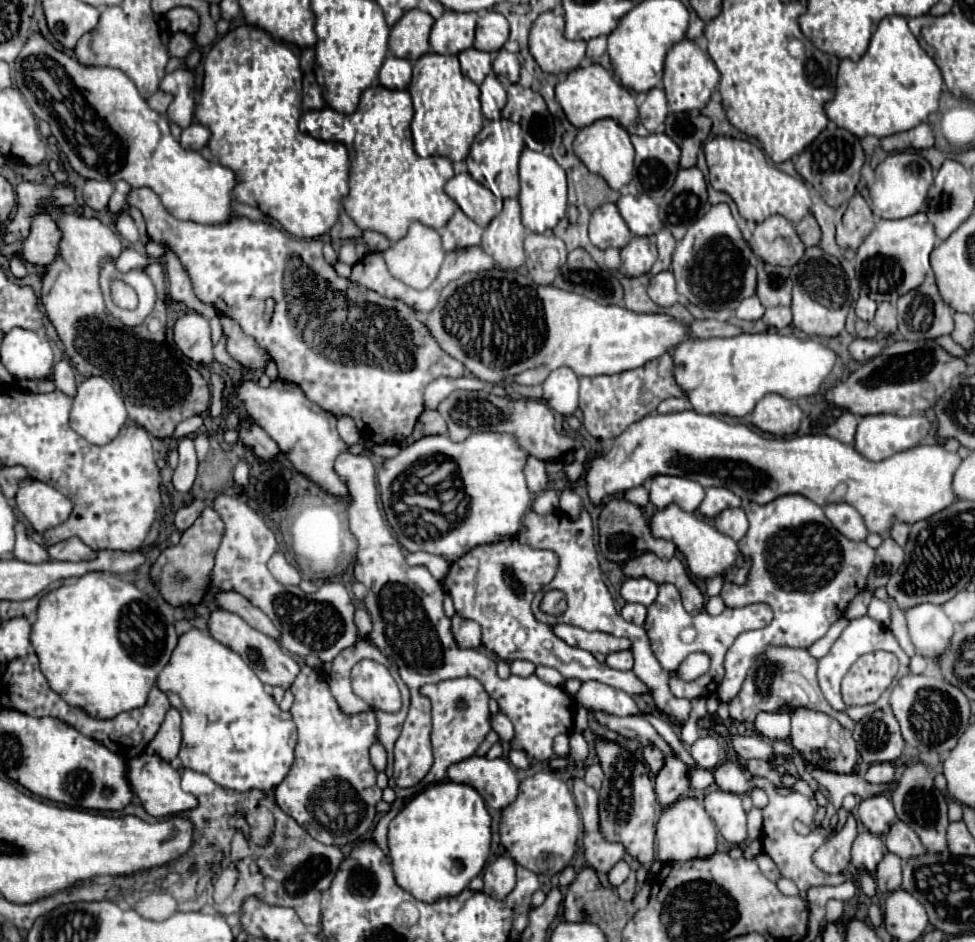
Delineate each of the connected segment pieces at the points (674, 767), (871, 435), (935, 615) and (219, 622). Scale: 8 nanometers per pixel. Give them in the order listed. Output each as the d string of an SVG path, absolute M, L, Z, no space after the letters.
M668 754L664 758L664 766L660 774L656 776L656 794L660 804L668 806L676 802L686 792L688 786L690 786L690 778L686 764L682 764L674 754Z
M870 414L860 418L854 436L854 448L868 460L884 460L896 452L914 448L928 432L932 424L926 416L896 416L896 414Z
M924 602L904 610L904 616L916 652L930 660L938 658L954 634L954 624L948 620L942 606Z
M222 608L214 610L214 612L210 614L210 618L208 618L208 632L210 632L218 642L222 642L222 644L226 644L228 648L232 648L234 652L238 652L238 654L244 658L244 662L248 662L248 666L254 670L254 674L256 674L264 684L288 688L288 686L294 682L294 678L298 676L298 672L300 672L298 662L296 662L294 658L290 658L290 656L282 650L282 646L280 646L276 640L264 636L262 632L258 632L256 628L252 628L244 618L240 618L240 616L234 614L234 612L228 612L228 610L222 610Z

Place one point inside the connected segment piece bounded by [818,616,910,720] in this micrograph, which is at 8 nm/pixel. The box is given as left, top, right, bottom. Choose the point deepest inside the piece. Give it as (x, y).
(863, 635)

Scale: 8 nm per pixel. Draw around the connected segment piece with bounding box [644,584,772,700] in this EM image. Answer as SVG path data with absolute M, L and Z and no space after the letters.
M660 584L658 588L658 598L652 606L648 606L648 618L646 618L646 632L652 642L654 656L662 664L664 670L676 670L676 666L686 658L690 652L704 652L710 656L710 670L696 678L694 682L684 682L684 680L670 680L670 690L676 698L700 698L700 696L712 696L722 682L724 676L724 654L732 646L738 634L746 630L756 630L764 628L772 620L772 610L768 604L750 604L744 608L726 608L718 616L710 616L708 612L700 614L688 614L680 602L680 594L674 584Z

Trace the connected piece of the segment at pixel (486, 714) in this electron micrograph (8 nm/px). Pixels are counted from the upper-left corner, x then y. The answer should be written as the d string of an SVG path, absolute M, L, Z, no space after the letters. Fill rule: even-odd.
M454 678L454 680L444 680L438 684L428 684L424 688L420 688L422 696L428 696L434 704L432 708L432 750L434 750L434 766L430 768L430 772L426 774L426 778L408 790L398 790L396 786L392 786L400 798L412 798L414 794L418 794L420 790L424 790L430 784L442 782L446 778L446 770L448 766L462 762L464 758L470 758L476 754L478 746L484 742L486 734L490 732L490 710L488 710L488 694L482 688L482 684L476 678ZM458 700L466 702L466 710L460 710L456 706Z

